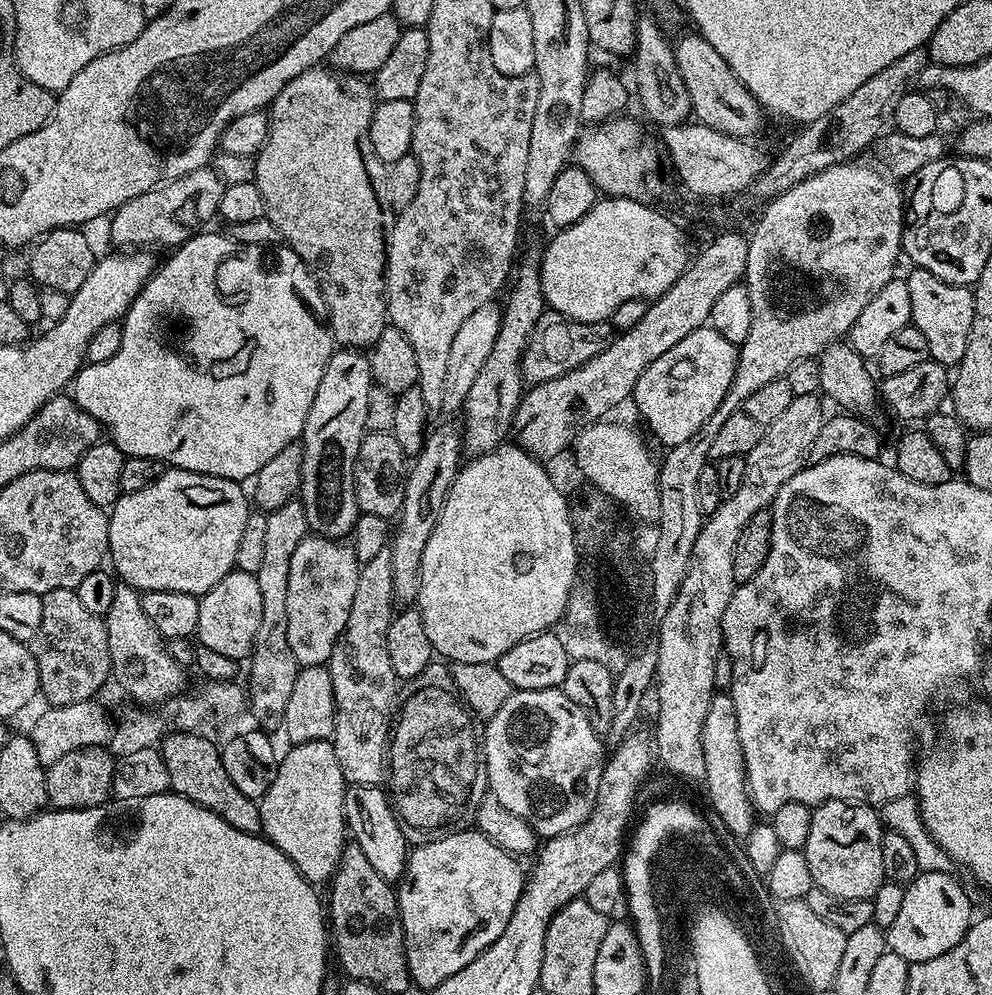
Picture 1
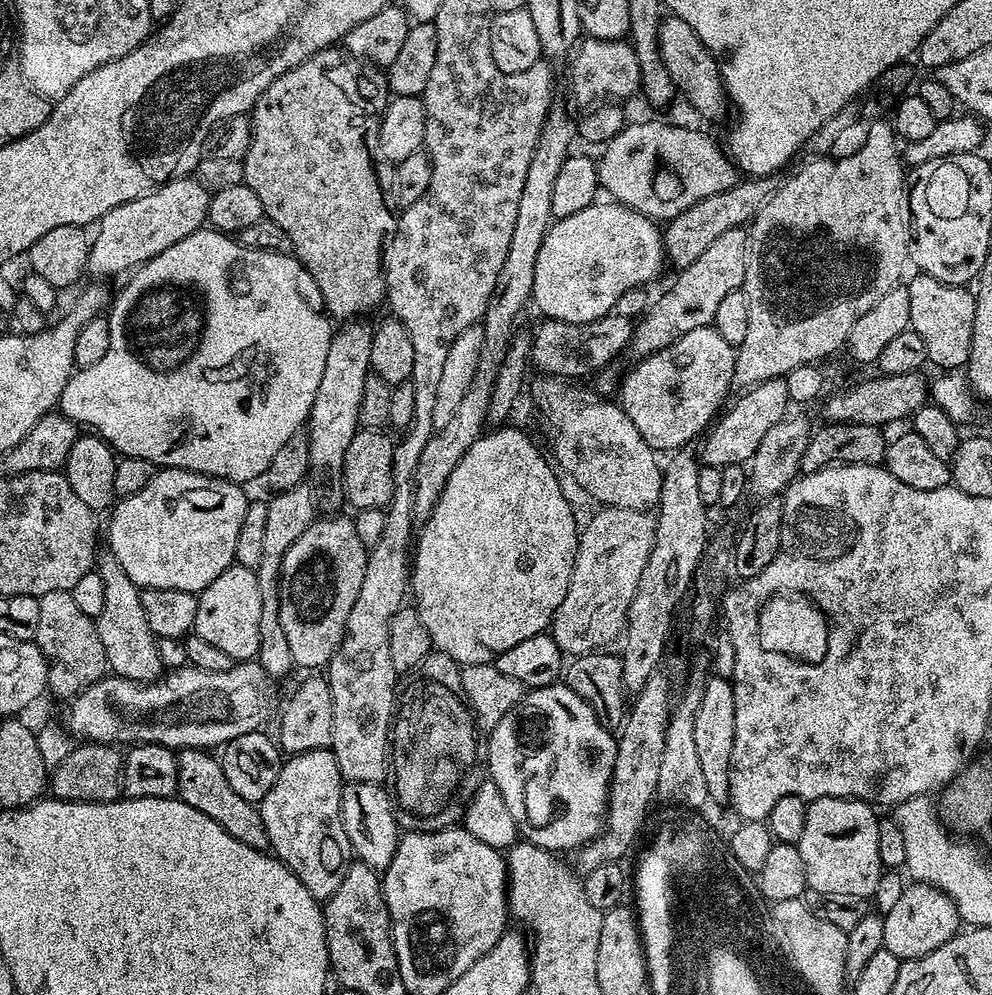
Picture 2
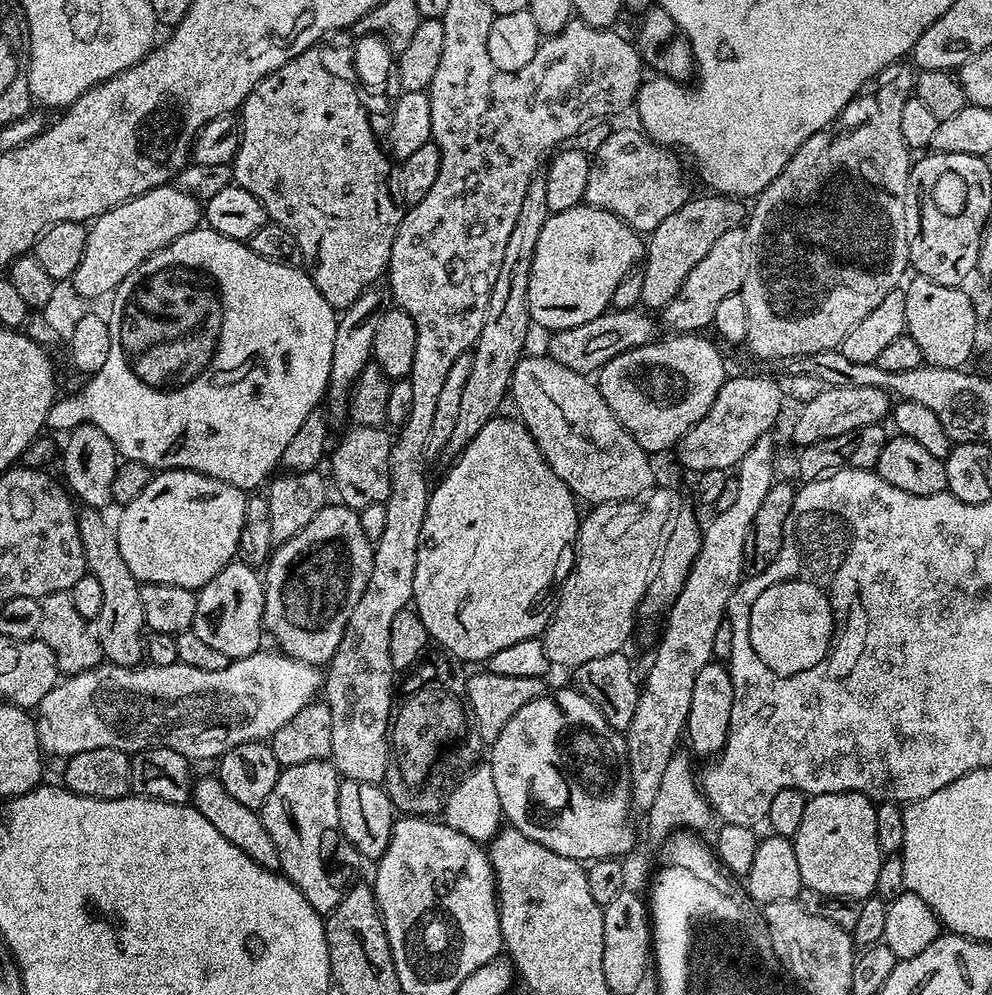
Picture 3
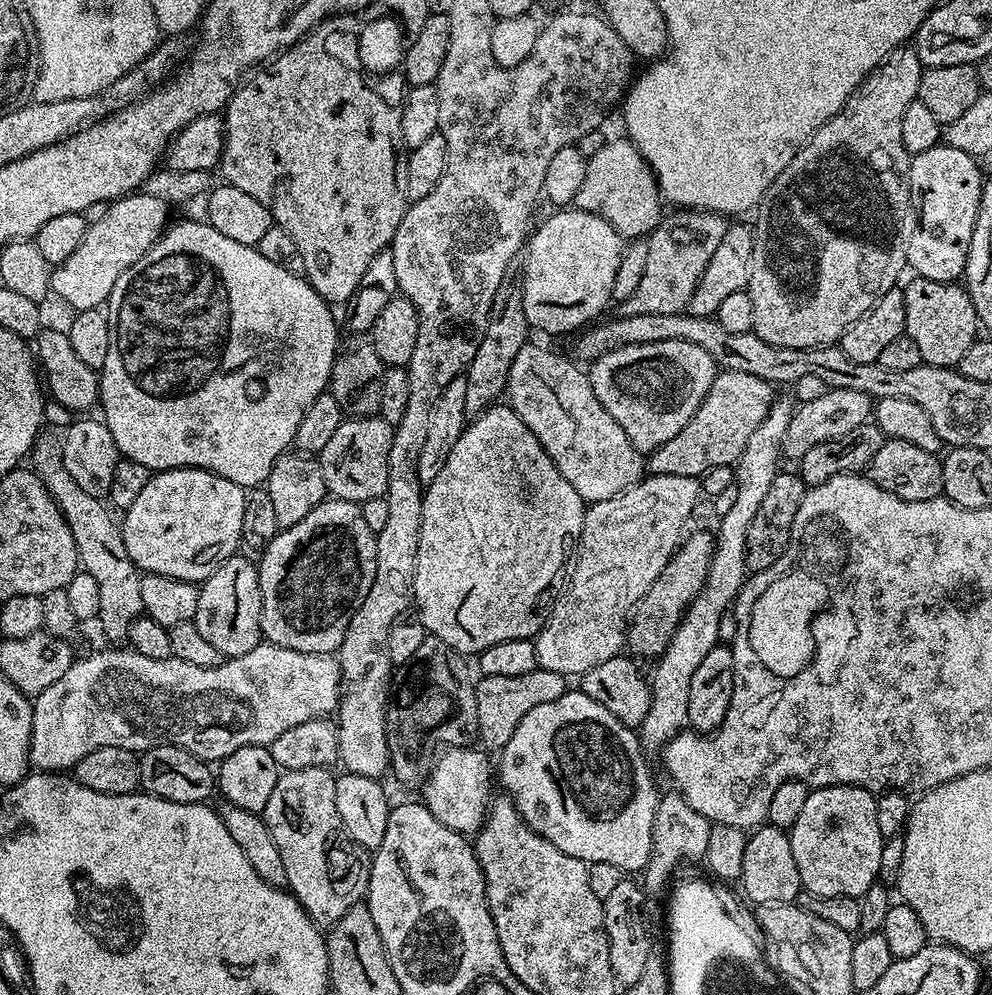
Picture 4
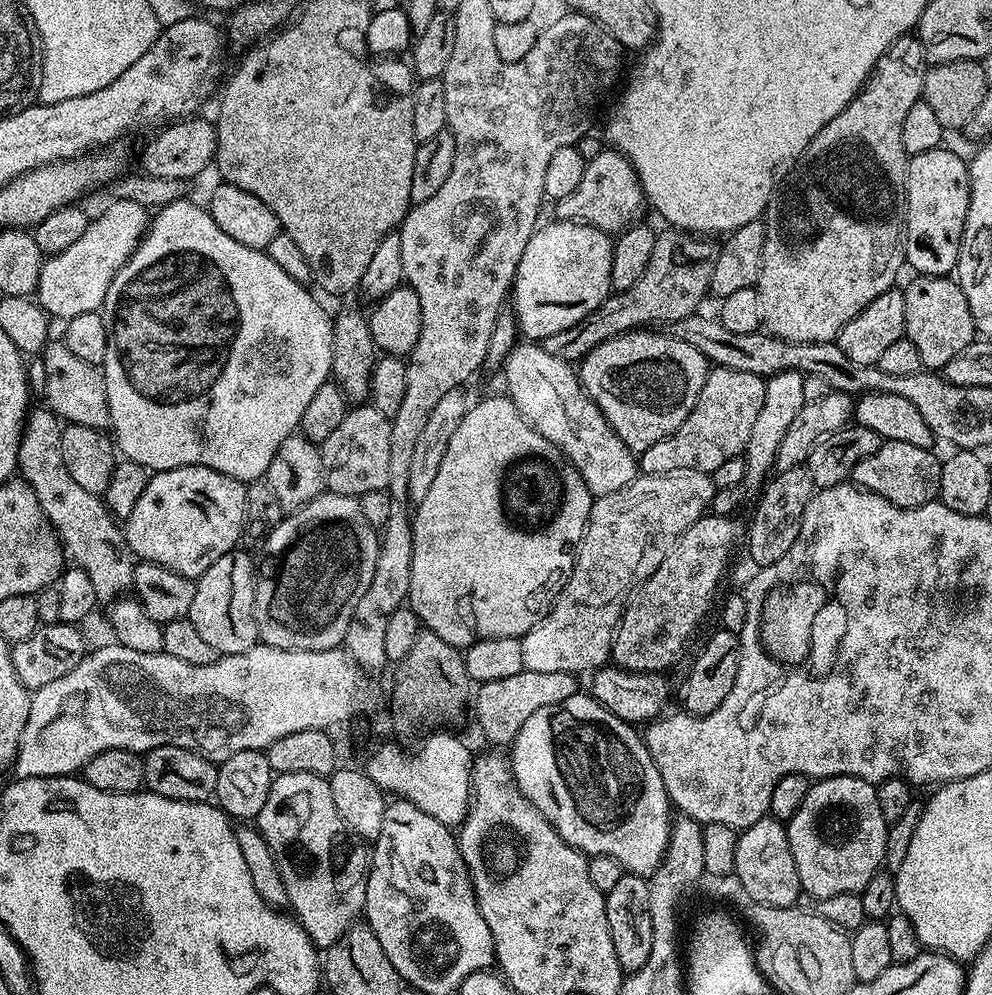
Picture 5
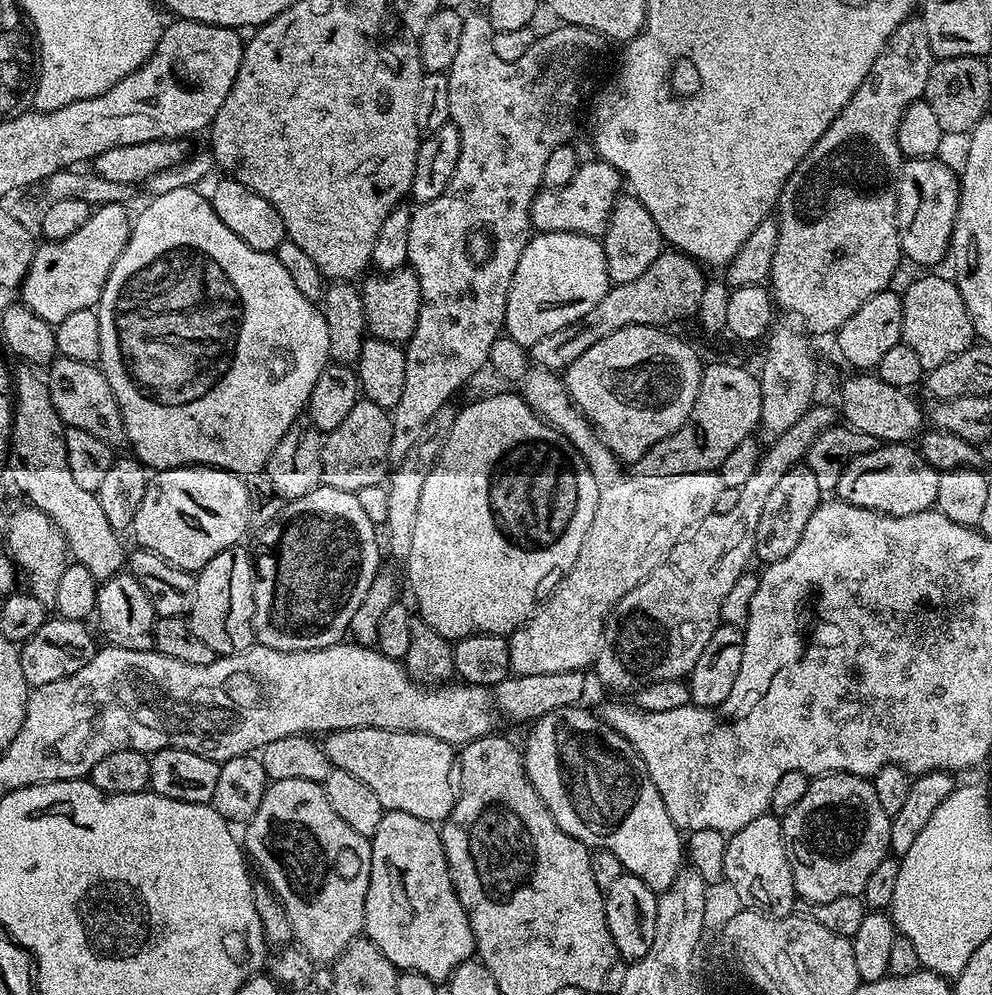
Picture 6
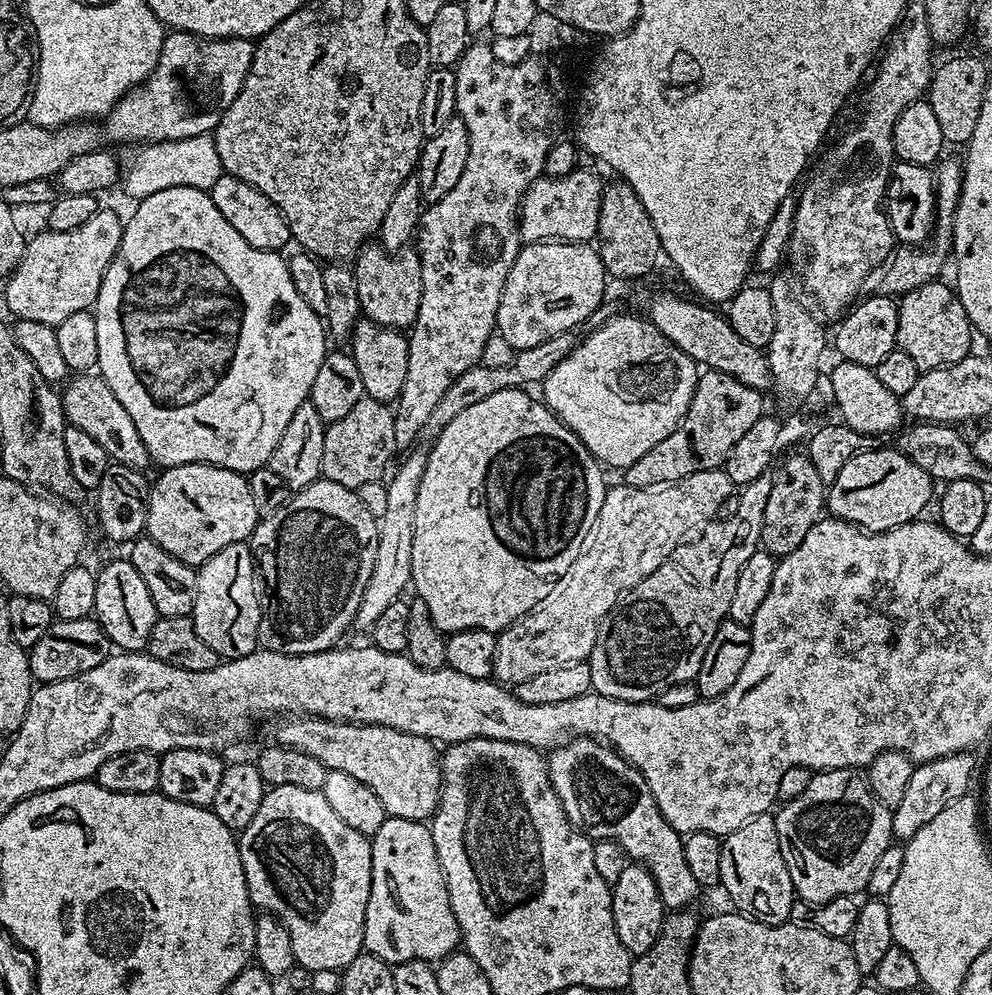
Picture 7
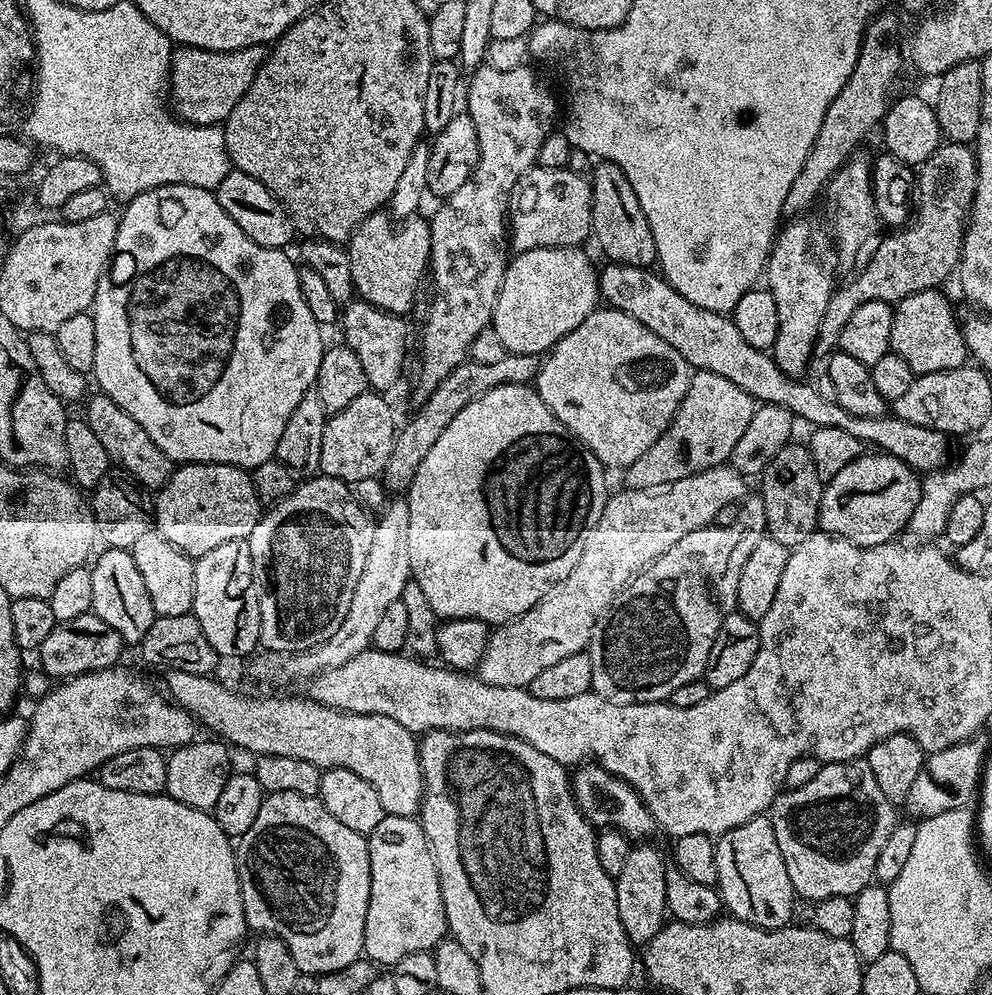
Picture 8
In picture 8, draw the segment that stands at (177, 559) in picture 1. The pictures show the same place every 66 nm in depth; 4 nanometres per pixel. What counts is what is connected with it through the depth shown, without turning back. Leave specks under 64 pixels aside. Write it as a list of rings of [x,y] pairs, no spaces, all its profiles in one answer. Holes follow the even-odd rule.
[[[180,464],[154,496],[155,531],[160,532],[166,542],[178,546],[178,550],[193,558],[210,554],[210,550],[222,546],[222,542],[247,540],[261,515],[262,505],[252,485],[251,475],[232,464]]]

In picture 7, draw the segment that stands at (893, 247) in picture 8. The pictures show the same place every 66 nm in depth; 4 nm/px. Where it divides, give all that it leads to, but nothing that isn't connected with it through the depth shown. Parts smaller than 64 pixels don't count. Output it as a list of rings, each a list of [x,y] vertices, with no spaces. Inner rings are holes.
[[[941,159],[934,168],[934,183],[936,186],[936,223],[930,239],[923,246],[900,246],[892,255],[873,271],[870,277],[870,288],[873,293],[899,298],[905,292],[914,290],[918,286],[928,284],[937,279],[944,268],[944,263],[949,263],[952,250],[952,218],[956,214],[956,207],[960,201],[960,191],[964,181],[964,170],[959,159]]]

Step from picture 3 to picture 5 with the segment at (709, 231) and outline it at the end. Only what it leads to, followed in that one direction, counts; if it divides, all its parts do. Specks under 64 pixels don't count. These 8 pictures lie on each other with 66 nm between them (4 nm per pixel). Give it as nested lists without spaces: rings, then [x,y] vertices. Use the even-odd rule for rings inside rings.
[[[683,230],[664,231],[668,232],[661,231],[654,242],[646,274],[625,292],[613,291],[593,312],[586,314],[582,322],[574,322],[574,326],[566,326],[566,330],[547,336],[542,342],[547,353],[569,362],[579,362],[604,340],[613,340],[641,326],[667,326],[678,318],[697,313],[697,307],[710,292],[715,266],[709,261],[713,259],[714,249],[699,235]]]

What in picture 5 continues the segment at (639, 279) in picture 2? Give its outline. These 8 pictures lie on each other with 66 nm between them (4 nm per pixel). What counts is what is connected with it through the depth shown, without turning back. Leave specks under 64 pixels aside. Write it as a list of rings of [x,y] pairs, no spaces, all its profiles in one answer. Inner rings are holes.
[[[553,219],[551,223],[545,228],[537,227],[530,242],[526,242],[516,279],[512,281],[510,304],[516,313],[519,335],[525,341],[543,342],[547,336],[558,334],[558,330],[582,322],[610,295],[612,288],[613,237],[575,220]]]

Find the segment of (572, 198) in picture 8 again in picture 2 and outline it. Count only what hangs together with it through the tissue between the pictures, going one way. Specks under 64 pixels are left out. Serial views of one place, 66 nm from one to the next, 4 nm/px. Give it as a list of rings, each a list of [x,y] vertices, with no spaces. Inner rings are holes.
[[[660,120],[641,124],[625,123],[624,129],[607,144],[598,156],[596,177],[599,187],[609,192],[615,203],[632,208],[657,222],[667,222],[710,194],[732,188],[738,172],[727,151],[696,128],[679,128]]]

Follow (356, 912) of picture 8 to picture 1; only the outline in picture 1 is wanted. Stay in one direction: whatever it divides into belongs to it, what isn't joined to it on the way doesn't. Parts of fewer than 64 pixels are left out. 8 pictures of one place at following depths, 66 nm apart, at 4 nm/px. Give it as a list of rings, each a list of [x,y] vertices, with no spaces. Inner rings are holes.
[[[331,739],[302,742],[291,745],[287,750],[289,752],[285,756],[283,753],[279,757],[274,782],[270,782],[270,790],[266,790],[266,794],[261,796],[258,801],[262,818],[262,832],[270,843],[278,846],[278,850],[282,850],[282,854],[286,854],[286,858],[290,858],[290,862],[294,862],[294,866],[308,879],[309,884],[327,885],[340,865],[346,843],[344,822],[346,781],[342,774],[342,766],[338,766],[338,754],[334,754]]]

